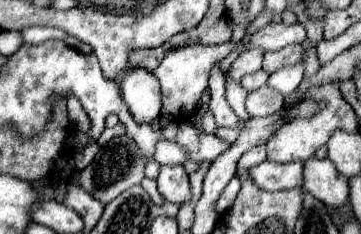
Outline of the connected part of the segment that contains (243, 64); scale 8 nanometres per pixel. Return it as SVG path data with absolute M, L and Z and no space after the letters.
M249 50L249 52L243 52L229 68L229 78L237 84L241 84L241 78L251 74L251 72L257 72L261 68L261 62L263 62L263 50Z

